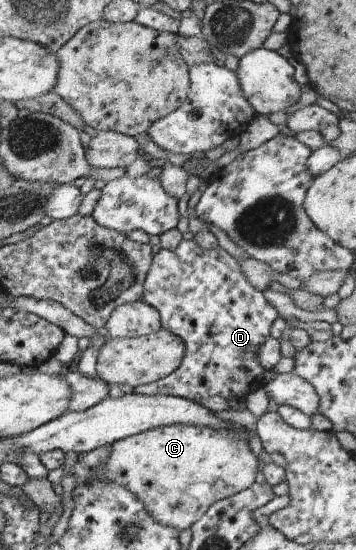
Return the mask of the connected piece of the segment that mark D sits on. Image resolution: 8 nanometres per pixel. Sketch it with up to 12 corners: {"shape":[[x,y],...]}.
{"shape":[[220,246],[159,250],[143,300],[185,344],[141,395],[244,398],[277,308]]}

